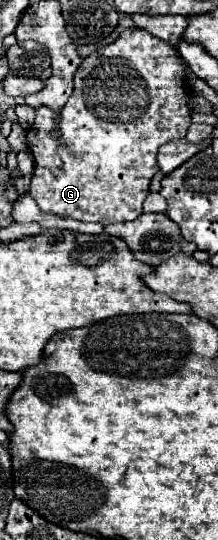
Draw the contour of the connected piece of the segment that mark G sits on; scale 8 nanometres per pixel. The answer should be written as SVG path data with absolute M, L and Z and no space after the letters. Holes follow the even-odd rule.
M128 28L116 42L84 58L74 76L74 92L60 110L60 120L56 112L38 108L36 122L26 134L28 148L34 156L30 196L38 202L40 210L82 222L100 222L104 226L138 218L150 180L158 172L158 148L184 138L192 124L188 110L192 92L186 84L186 70L174 48L140 28ZM56 126L60 128L60 142L52 138Z

